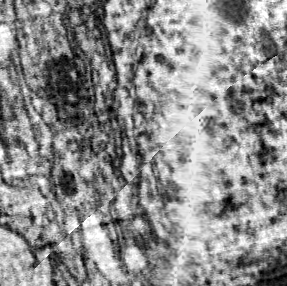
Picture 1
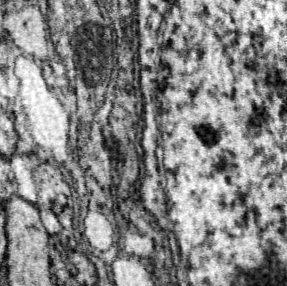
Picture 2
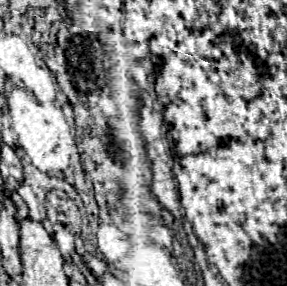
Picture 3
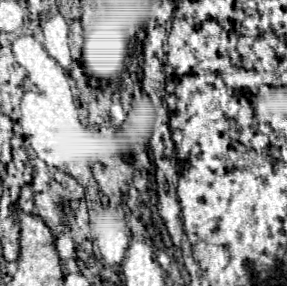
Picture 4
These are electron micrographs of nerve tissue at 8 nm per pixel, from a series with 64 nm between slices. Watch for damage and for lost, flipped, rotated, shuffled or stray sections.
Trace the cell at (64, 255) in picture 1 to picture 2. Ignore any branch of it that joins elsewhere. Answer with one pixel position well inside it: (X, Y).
(86, 275)

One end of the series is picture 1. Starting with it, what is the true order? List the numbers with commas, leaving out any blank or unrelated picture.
1, 2, 3, 4

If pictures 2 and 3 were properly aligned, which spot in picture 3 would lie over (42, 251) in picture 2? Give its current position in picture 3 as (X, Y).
(57, 270)

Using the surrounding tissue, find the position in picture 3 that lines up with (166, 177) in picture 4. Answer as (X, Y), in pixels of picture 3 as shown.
(163, 155)

